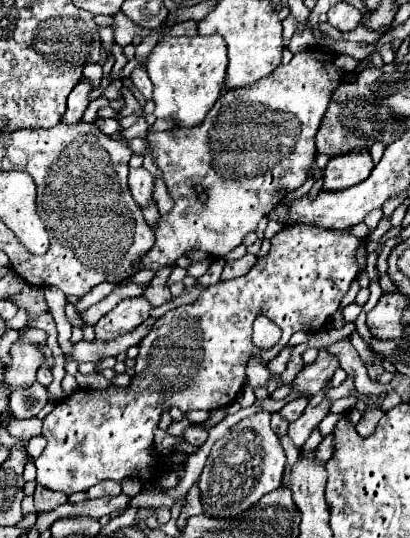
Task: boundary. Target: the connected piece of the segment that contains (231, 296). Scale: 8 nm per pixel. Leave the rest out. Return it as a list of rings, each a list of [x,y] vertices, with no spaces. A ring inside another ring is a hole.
[[[284,227],[270,239],[270,245],[270,253],[260,257],[248,275],[220,281],[204,289],[194,303],[176,307],[158,319],[154,329],[140,343],[140,355],[136,357],[134,365],[136,375],[132,377],[130,387],[108,387],[94,391],[82,389],[56,403],[54,411],[42,421],[42,437],[48,441],[48,445],[34,461],[38,469],[36,483],[48,487],[50,491],[62,491],[70,495],[76,491],[88,491],[88,487],[102,479],[120,483],[126,477],[138,477],[144,481],[160,475],[162,463],[152,461],[150,449],[154,447],[152,435],[158,427],[162,409],[176,405],[180,411],[214,411],[230,405],[248,379],[246,365],[252,357],[270,363],[280,355],[296,331],[316,333],[328,323],[328,319],[338,311],[340,299],[348,293],[350,283],[364,269],[368,255],[364,239],[358,239],[348,231],[316,231],[316,227]],[[262,313],[282,329],[282,339],[268,351],[260,351],[252,345],[252,323]]]

